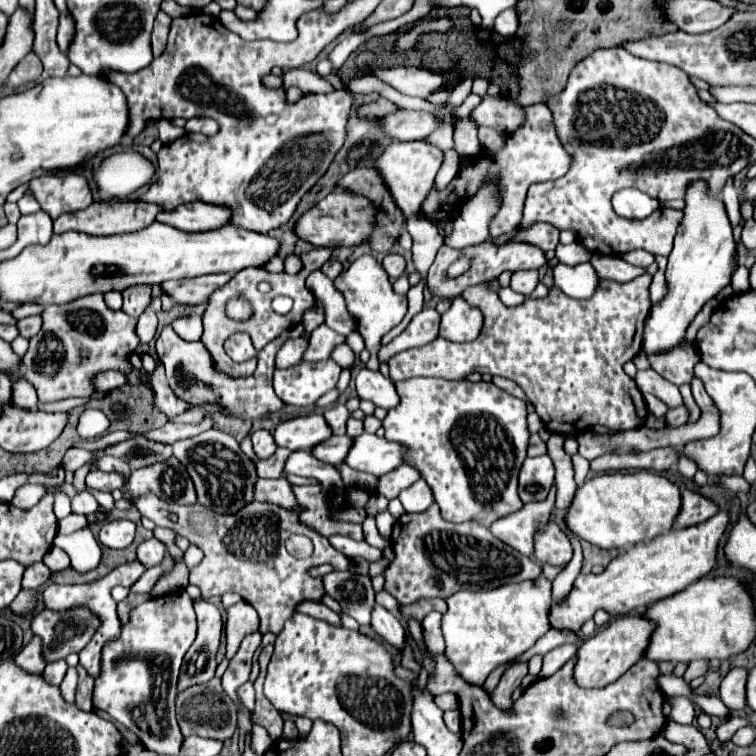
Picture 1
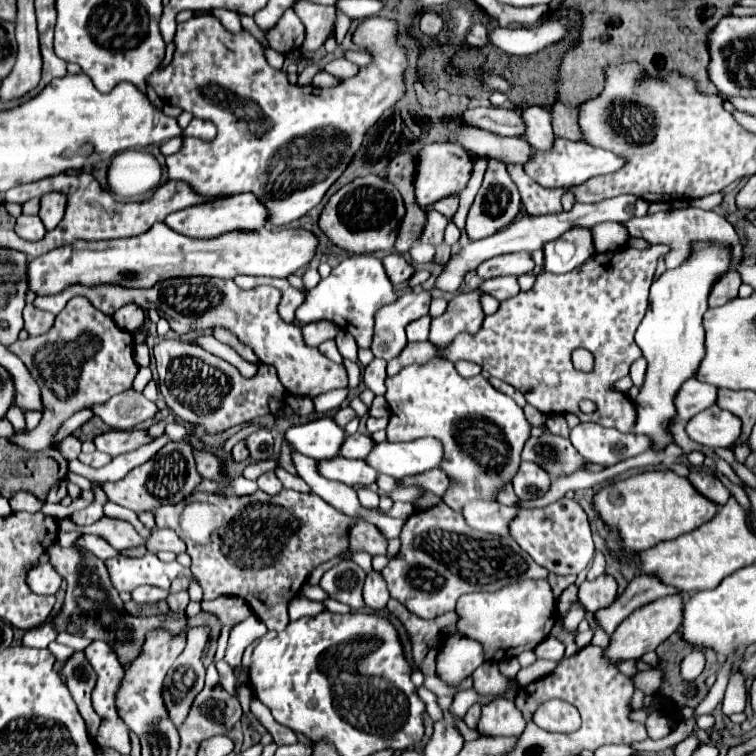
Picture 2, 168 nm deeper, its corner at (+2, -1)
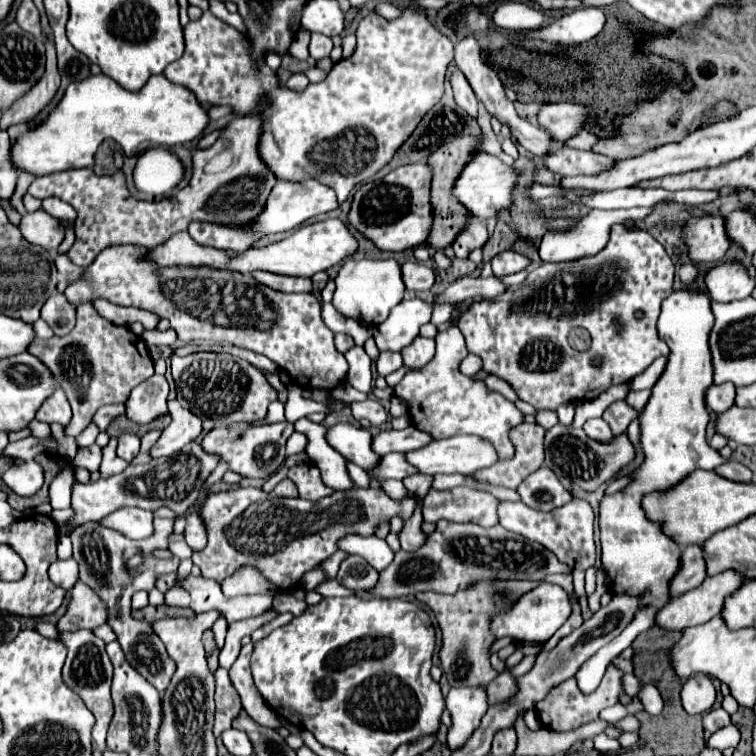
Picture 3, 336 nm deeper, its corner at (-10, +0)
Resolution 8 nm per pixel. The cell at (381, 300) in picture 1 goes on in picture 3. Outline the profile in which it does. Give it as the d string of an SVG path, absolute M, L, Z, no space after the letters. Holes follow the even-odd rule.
M360 259L360 261L346 261L340 273L334 279L336 291L332 297L334 309L350 319L364 321L368 325L382 323L390 309L398 305L404 297L404 281L400 273L400 265L394 259Z

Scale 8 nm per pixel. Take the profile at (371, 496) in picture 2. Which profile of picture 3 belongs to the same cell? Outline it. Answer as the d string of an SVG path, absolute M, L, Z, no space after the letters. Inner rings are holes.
M348 461L347 463L347 469L350 478L356 484L357 487L364 489L369 488L370 478L366 473L366 471L364 471L362 468L358 467L357 465L354 465L354 463L350 461Z

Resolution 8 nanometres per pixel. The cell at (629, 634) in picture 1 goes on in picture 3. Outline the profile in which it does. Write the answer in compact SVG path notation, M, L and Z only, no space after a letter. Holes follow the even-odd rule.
M724 571L724 573L718 573L714 577L706 577L702 581L702 585L698 585L696 589L672 599L668 605L664 605L654 621L660 629L666 629L666 631L684 631L688 627L696 627L696 625L702 625L706 621L710 621L712 617L716 617L720 613L720 607L724 603L724 597L732 593L732 589L736 589L736 585L742 583L742 575L736 573L736 571Z

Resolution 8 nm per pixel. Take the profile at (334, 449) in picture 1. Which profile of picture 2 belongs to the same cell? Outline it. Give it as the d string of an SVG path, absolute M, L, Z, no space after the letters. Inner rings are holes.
M356 432L344 440L340 456L344 456L344 458L366 458L374 446L376 446L376 442L372 440L370 434Z

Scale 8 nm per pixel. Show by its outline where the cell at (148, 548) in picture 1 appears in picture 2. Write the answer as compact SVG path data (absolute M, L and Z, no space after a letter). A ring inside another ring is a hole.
M158 528L152 530L152 534L148 536L146 548L150 552L160 552L160 550L174 552L174 554L186 552L186 544L178 538L178 534L174 530L158 530Z

